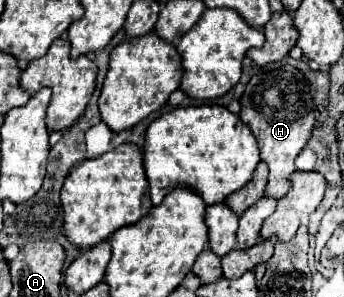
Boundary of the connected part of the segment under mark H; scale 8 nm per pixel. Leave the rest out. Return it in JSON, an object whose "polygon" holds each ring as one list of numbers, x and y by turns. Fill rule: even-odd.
{"polygon":[[281,66,271,72,255,74,241,96,239,118,249,126,257,138,261,160,269,166,269,182,265,188,267,198,279,200,289,190,289,176,295,172,295,158,311,138,315,124,315,90,307,84,303,74,293,66]]}

